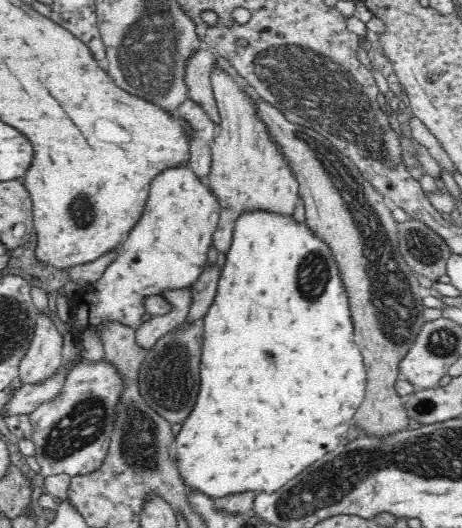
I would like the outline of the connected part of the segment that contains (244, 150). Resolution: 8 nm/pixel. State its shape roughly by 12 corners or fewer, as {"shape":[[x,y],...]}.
{"shape":[[212,73],[209,190],[227,255],[243,212],[293,217],[298,185],[243,77]]}

